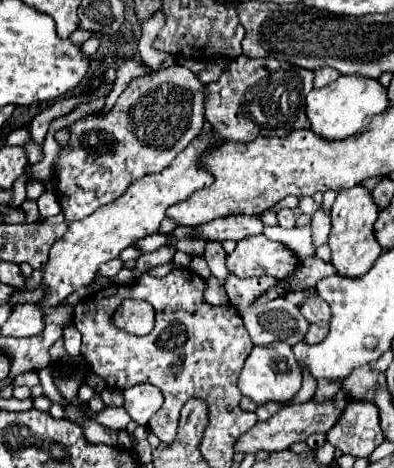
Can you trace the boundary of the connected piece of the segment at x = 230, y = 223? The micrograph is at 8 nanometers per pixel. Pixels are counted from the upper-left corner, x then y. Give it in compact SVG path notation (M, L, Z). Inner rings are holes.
M226 216L198 226L198 236L208 240L242 240L248 236L258 236L264 232L264 222L260 216Z

